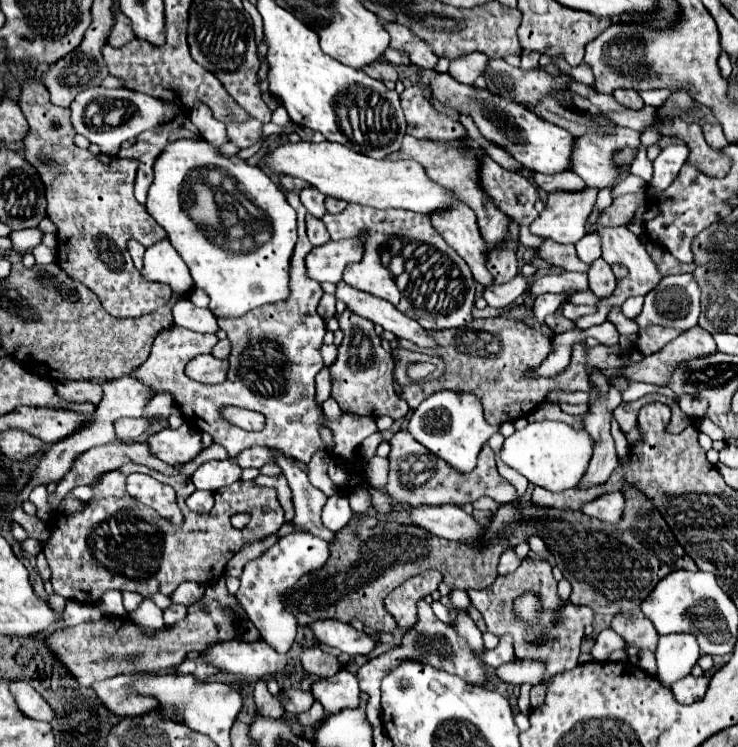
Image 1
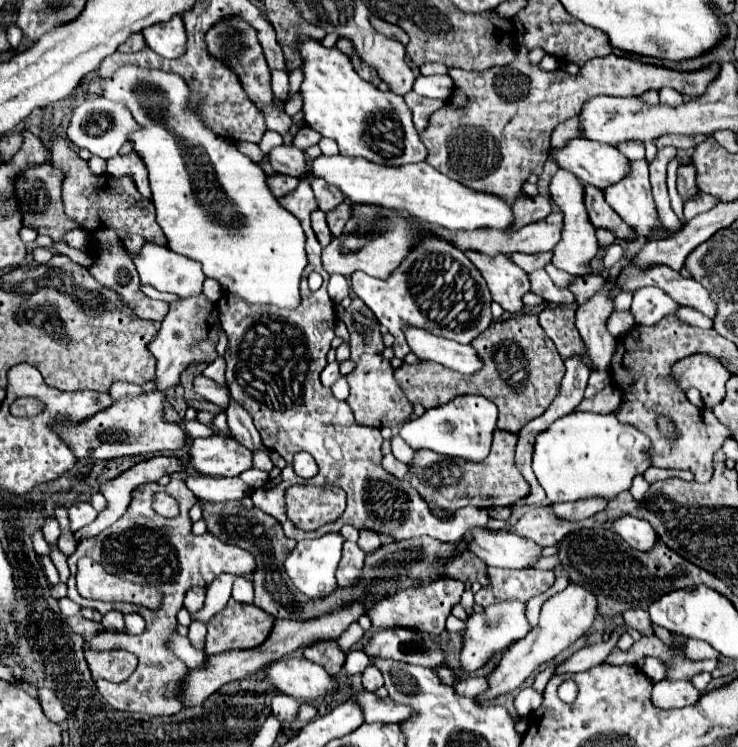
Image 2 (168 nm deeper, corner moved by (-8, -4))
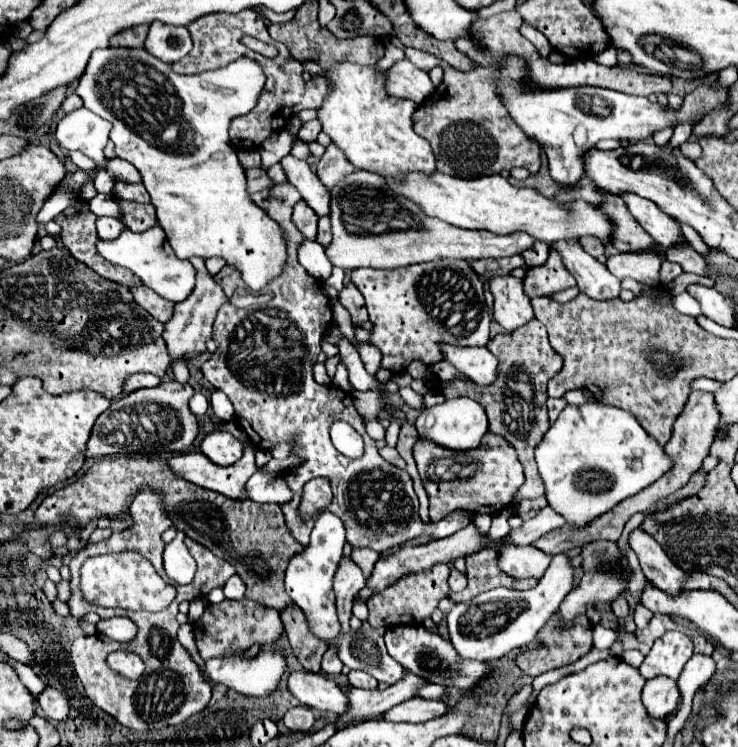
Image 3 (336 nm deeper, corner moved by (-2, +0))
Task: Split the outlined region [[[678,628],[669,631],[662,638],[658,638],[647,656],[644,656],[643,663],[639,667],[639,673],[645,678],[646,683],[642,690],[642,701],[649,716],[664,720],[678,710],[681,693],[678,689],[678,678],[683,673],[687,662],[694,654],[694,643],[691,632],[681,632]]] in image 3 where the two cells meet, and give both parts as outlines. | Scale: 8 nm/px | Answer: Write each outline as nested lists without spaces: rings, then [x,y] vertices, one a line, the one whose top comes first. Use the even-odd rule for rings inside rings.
[[[678,628],[669,631],[662,638],[658,638],[643,663],[639,673],[645,680],[657,676],[667,676],[678,681],[687,662],[694,654],[694,643],[691,632],[681,632]]]
[[[657,676],[646,680],[642,690],[642,701],[649,716],[664,720],[678,710],[681,693],[678,681],[667,676]]]

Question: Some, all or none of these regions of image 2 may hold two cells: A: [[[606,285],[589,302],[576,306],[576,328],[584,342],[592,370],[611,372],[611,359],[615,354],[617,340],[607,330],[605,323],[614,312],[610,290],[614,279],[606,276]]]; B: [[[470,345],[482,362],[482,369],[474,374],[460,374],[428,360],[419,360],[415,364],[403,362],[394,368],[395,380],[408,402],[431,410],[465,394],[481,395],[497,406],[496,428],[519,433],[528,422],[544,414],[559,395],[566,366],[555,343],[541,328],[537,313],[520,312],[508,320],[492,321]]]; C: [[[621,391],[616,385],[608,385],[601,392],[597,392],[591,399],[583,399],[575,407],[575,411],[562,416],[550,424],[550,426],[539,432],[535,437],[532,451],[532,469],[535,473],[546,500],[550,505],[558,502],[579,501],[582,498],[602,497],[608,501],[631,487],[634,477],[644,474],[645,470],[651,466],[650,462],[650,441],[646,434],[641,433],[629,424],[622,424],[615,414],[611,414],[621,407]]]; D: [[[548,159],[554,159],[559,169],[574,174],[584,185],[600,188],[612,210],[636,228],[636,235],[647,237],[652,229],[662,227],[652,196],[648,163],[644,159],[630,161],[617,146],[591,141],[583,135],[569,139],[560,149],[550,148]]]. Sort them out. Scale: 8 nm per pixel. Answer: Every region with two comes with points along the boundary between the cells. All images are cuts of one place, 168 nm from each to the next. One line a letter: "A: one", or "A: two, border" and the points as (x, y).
A: one
B: one
C: two, border (575, 411), (586, 410), (610, 413)
D: two, border (630, 161), (629, 171), (602, 191)

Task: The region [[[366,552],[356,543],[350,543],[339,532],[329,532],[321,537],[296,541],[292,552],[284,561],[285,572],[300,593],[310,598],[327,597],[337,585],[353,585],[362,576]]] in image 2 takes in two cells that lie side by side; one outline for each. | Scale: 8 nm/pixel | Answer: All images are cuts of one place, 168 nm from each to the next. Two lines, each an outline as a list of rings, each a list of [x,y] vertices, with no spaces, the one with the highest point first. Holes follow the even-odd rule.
[[[329,532],[321,537],[296,541],[292,552],[284,561],[285,572],[300,593],[310,598],[327,597],[337,587],[336,570],[342,558],[342,546],[347,541],[339,532]]]
[[[346,542],[342,546],[342,558],[336,570],[337,584],[353,585],[362,576],[366,552],[356,543]]]

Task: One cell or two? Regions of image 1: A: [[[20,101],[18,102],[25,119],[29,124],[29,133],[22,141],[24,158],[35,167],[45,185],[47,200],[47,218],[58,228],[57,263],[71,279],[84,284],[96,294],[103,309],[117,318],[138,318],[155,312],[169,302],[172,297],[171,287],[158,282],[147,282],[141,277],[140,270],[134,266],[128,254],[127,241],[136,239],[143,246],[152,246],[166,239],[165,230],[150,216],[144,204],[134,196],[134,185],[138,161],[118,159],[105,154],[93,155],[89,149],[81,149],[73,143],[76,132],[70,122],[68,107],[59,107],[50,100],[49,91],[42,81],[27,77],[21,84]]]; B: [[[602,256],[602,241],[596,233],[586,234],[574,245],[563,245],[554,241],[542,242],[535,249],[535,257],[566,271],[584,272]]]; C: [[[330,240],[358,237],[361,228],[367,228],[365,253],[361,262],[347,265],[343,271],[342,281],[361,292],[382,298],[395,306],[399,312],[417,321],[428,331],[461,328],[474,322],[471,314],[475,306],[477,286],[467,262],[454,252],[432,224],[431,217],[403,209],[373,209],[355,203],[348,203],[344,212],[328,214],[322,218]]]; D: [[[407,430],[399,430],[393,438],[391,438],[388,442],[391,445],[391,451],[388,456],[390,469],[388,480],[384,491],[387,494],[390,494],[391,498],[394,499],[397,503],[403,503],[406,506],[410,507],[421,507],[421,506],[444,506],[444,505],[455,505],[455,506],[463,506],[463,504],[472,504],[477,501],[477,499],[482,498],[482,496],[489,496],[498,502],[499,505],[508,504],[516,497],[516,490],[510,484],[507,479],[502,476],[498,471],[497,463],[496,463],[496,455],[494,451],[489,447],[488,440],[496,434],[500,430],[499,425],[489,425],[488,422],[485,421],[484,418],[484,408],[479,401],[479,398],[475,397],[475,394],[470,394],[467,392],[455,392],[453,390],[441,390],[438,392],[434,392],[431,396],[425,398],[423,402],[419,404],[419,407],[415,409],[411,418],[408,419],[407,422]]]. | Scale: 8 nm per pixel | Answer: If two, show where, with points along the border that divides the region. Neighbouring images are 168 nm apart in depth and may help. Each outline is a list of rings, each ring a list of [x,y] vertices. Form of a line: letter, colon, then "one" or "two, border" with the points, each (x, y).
A: one
B: two, border (574, 244), (576, 255), (589, 265)
C: one
D: two, border (406, 430), (432, 453), (462, 472), (474, 468), (478, 452), (487, 443)

